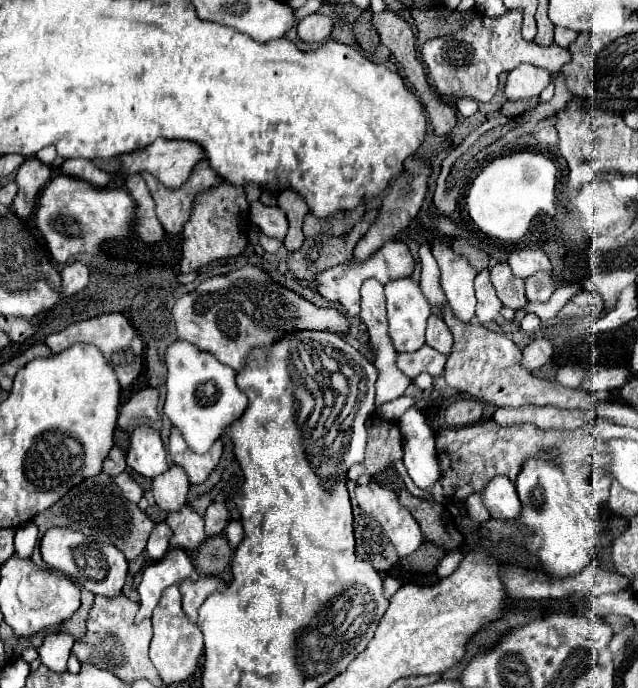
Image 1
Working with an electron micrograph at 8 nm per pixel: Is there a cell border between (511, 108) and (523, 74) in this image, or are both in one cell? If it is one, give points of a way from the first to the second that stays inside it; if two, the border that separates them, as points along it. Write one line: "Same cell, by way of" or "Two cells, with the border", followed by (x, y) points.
Two cells, with the border (507, 100), (519, 101), (539, 98)

